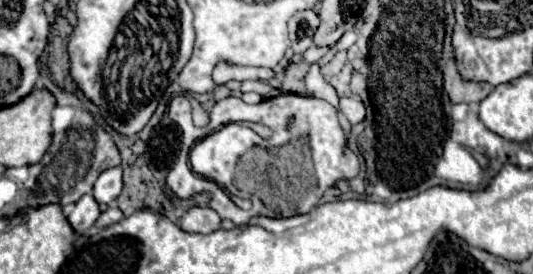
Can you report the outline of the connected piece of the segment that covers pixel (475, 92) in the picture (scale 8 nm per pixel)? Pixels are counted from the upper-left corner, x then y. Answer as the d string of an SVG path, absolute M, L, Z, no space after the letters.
M449 60L443 70L443 89L451 102L479 102L487 92L491 92L489 82L473 82L473 80L463 80L461 74L457 72L457 62Z

